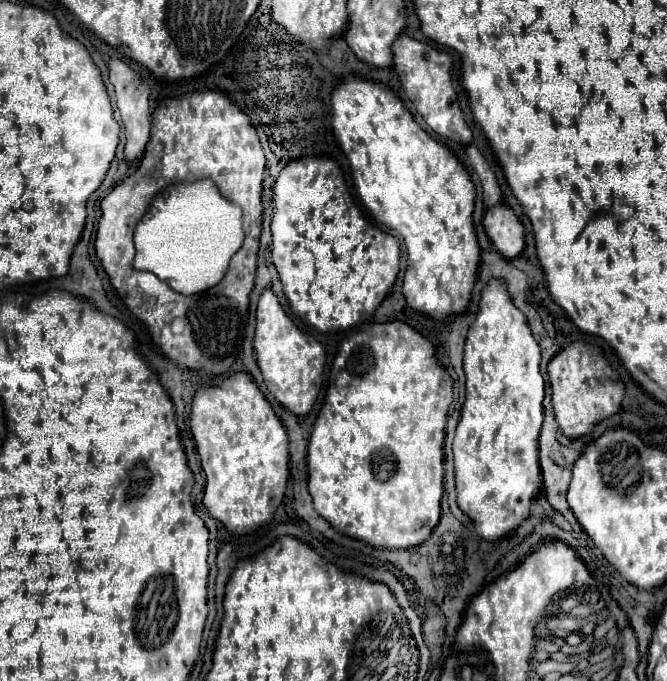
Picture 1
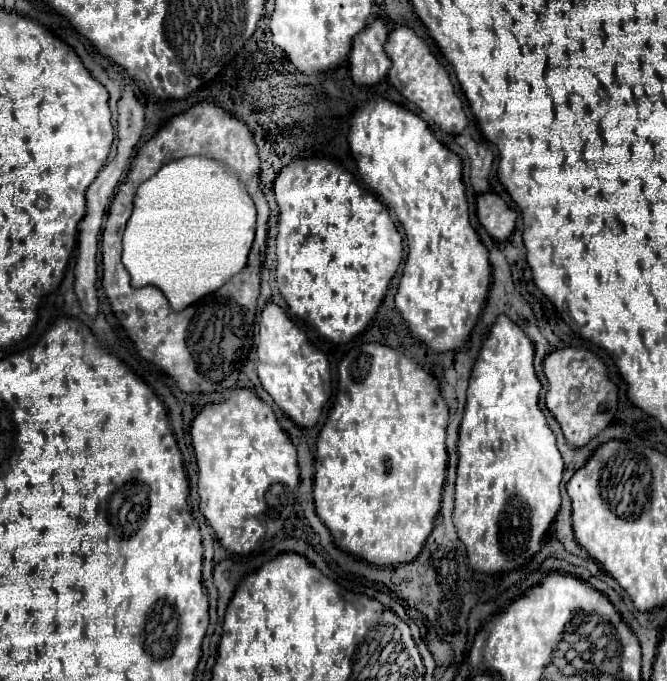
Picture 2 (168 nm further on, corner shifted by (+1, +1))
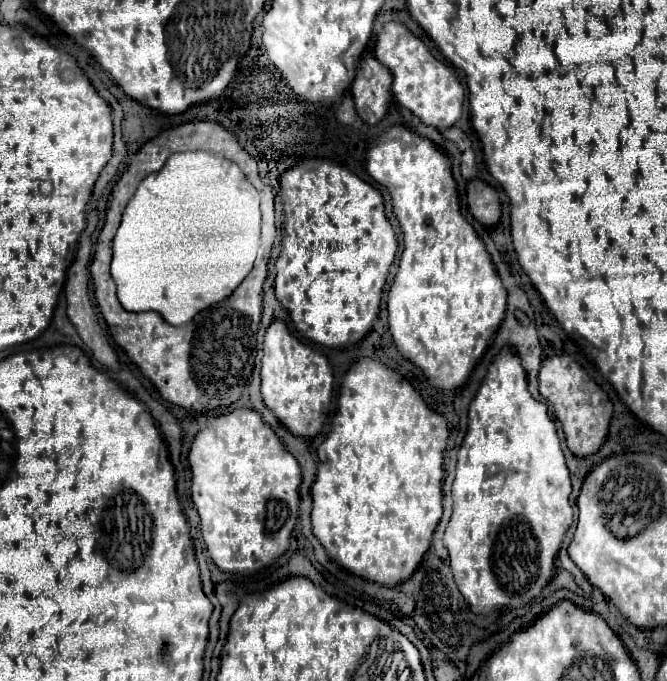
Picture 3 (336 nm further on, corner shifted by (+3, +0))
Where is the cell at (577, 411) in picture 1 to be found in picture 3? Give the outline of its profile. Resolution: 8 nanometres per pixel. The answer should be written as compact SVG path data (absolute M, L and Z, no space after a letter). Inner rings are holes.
M570 355L548 357L540 367L538 381L540 381L540 395L554 405L554 415L562 423L568 449L576 457L596 453L608 435L608 425L612 419L612 403L608 395Z

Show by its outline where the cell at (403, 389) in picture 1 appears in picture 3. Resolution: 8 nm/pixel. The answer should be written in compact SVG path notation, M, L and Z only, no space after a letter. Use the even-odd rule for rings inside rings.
M360 357L356 359L350 369L344 375L342 387L340 387L340 399L338 399L338 411L332 419L332 429L328 433L328 437L322 441L322 445L318 447L318 473L316 473L316 481L312 485L312 529L316 539L322 543L322 547L326 549L326 553L340 563L342 567L346 567L350 573L364 577L368 581L376 581L380 585L396 585L404 579L408 579L412 575L412 571L418 567L418 563L422 561L424 553L430 547L432 541L432 533L442 517L442 481L444 481L444 451L448 445L448 423L446 417L432 411L426 401L422 399L422 395L410 385L408 379L404 379L402 375L398 375L396 371L392 371L390 367L386 367L380 361L368 359L368 357Z

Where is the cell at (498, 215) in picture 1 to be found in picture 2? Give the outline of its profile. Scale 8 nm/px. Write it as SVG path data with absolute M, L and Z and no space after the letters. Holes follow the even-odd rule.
M482 192L476 200L480 224L496 240L506 240L516 224L516 212L494 192Z

